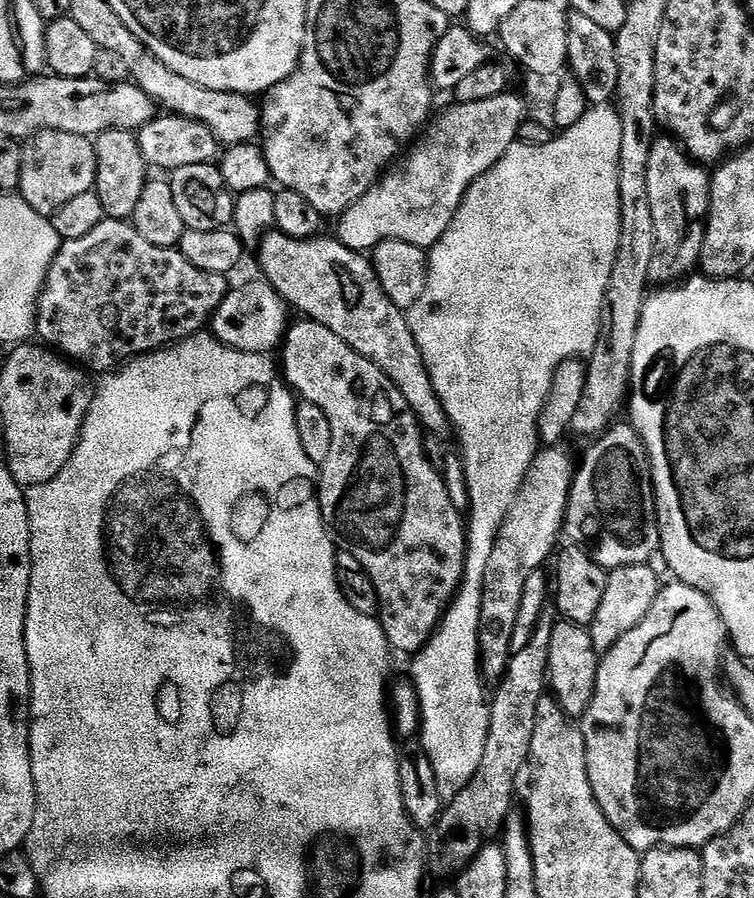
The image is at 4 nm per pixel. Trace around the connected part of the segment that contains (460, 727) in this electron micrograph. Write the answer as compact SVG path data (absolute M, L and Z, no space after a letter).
M478 594L472 596L457 595L448 605L439 628L428 640L425 648L415 653L412 664L411 683L415 684L420 695L420 719L422 721L418 733L424 739L422 750L430 758L430 766L434 766L434 774L438 778L438 794L447 802L458 798L464 787L478 774L478 766L482 766L482 754L486 750L486 734L490 730L490 696L484 693L482 677L482 661L480 658L480 615L482 614L482 598Z

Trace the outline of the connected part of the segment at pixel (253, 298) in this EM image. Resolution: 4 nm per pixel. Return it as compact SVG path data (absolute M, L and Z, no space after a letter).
M263 278L252 280L249 284L244 284L241 288L233 287L228 293L228 297L218 306L218 310L211 318L210 332L217 340L220 340L228 348L237 348L239 352L258 352L261 354L271 353L271 348L279 349L282 341L290 327L288 320L289 305L284 303L284 299L273 290L272 285Z

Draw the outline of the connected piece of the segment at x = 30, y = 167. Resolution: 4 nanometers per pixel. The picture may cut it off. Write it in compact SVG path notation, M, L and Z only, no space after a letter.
M46 130L37 132L23 145L24 161L20 175L19 196L38 214L52 217L66 202L96 187L98 158L96 145L87 136Z

